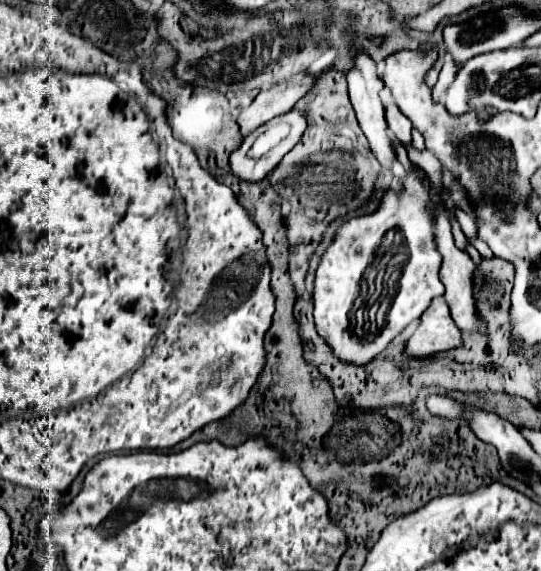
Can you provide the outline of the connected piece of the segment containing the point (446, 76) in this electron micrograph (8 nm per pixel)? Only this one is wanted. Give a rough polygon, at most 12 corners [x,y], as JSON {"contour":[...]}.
{"contour":[[446,60],[436,88],[432,90],[436,102],[440,94],[456,78],[462,62]]}

